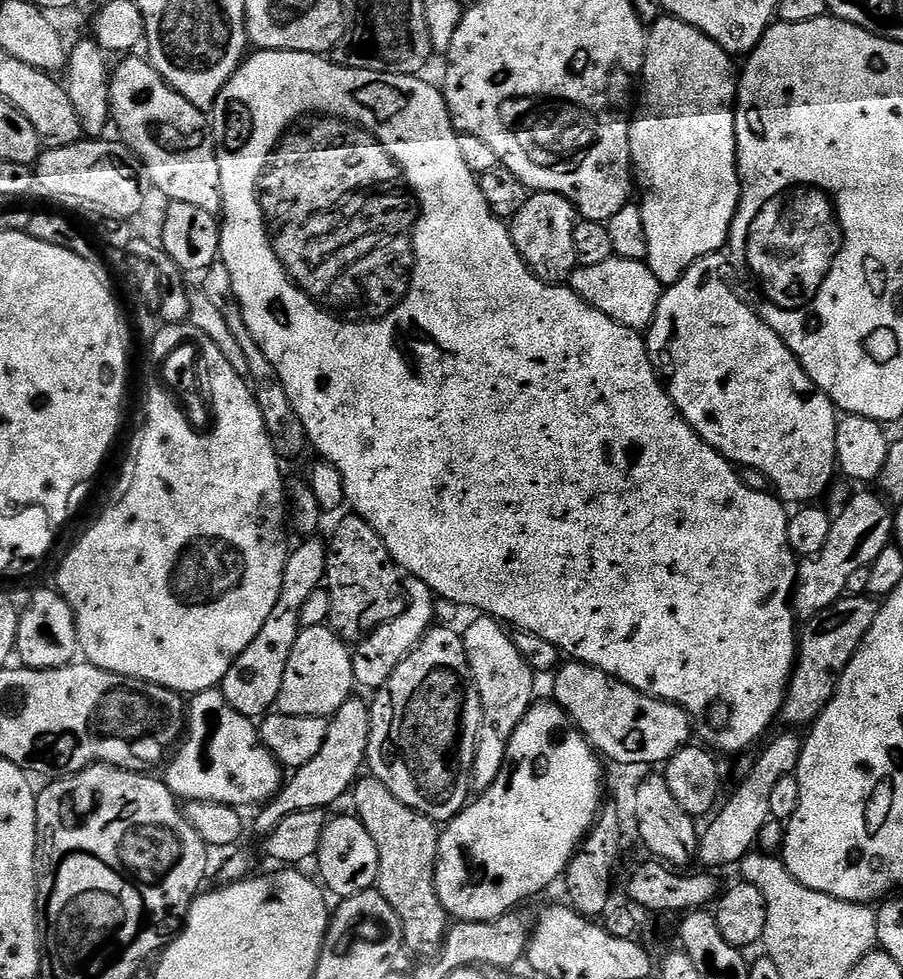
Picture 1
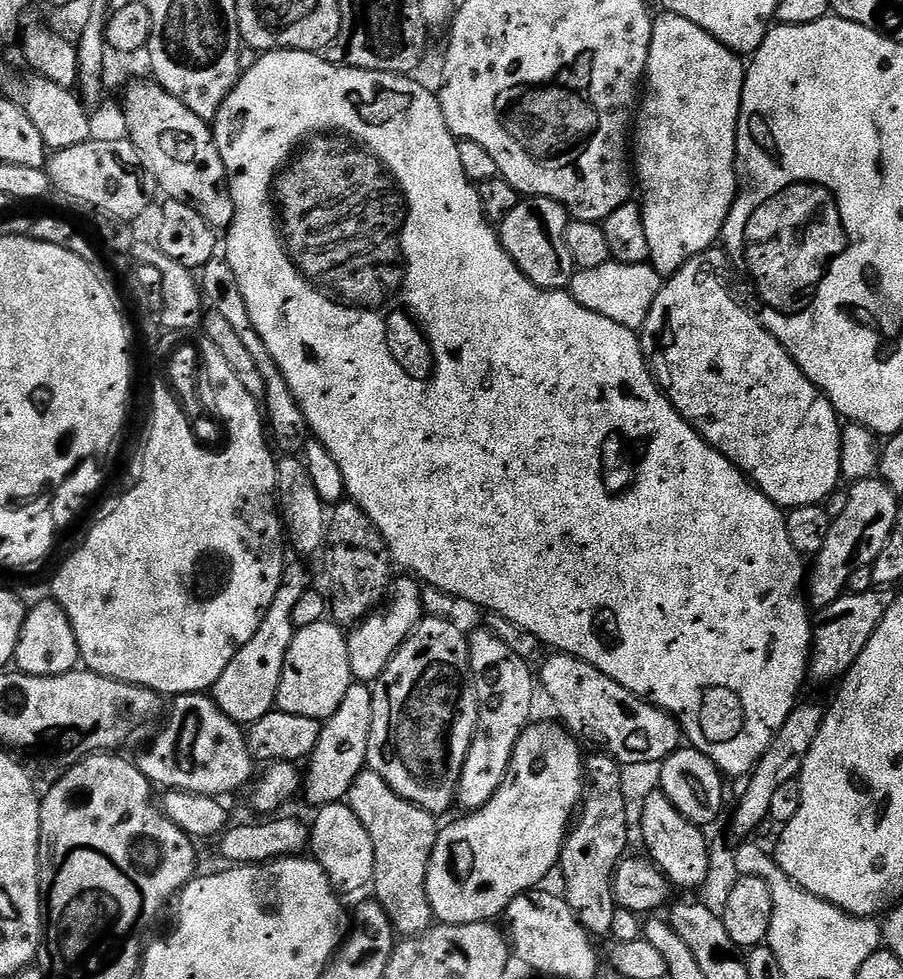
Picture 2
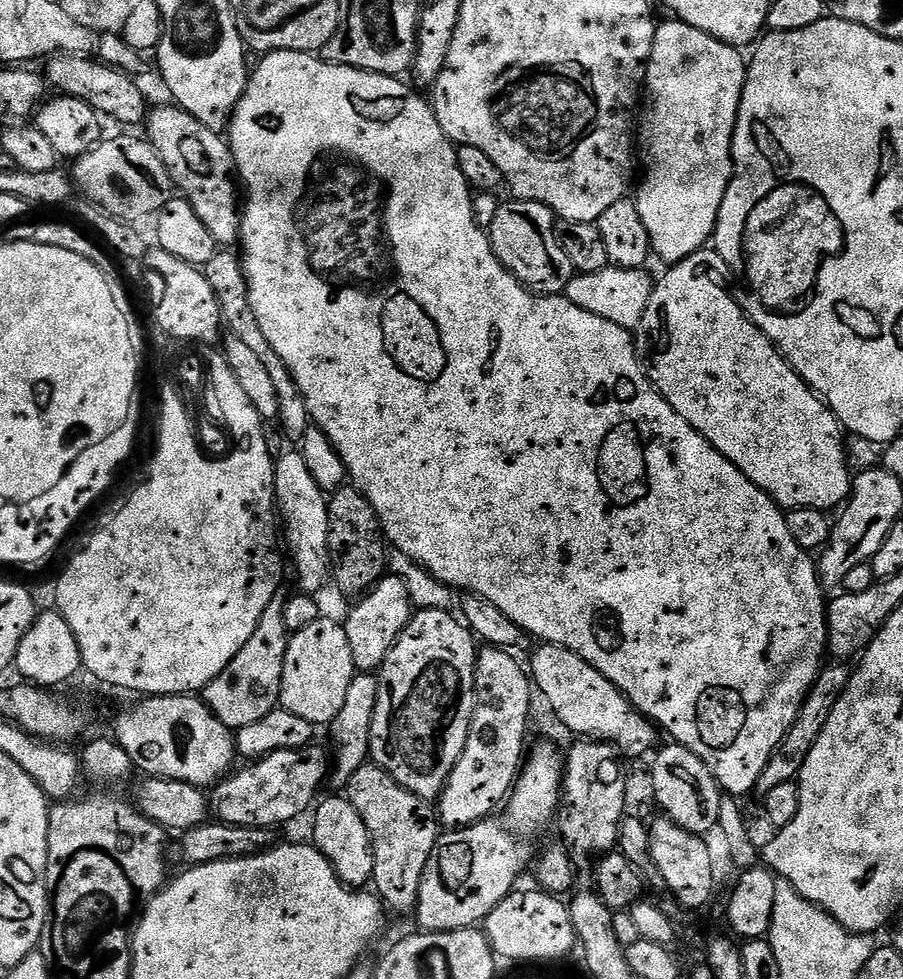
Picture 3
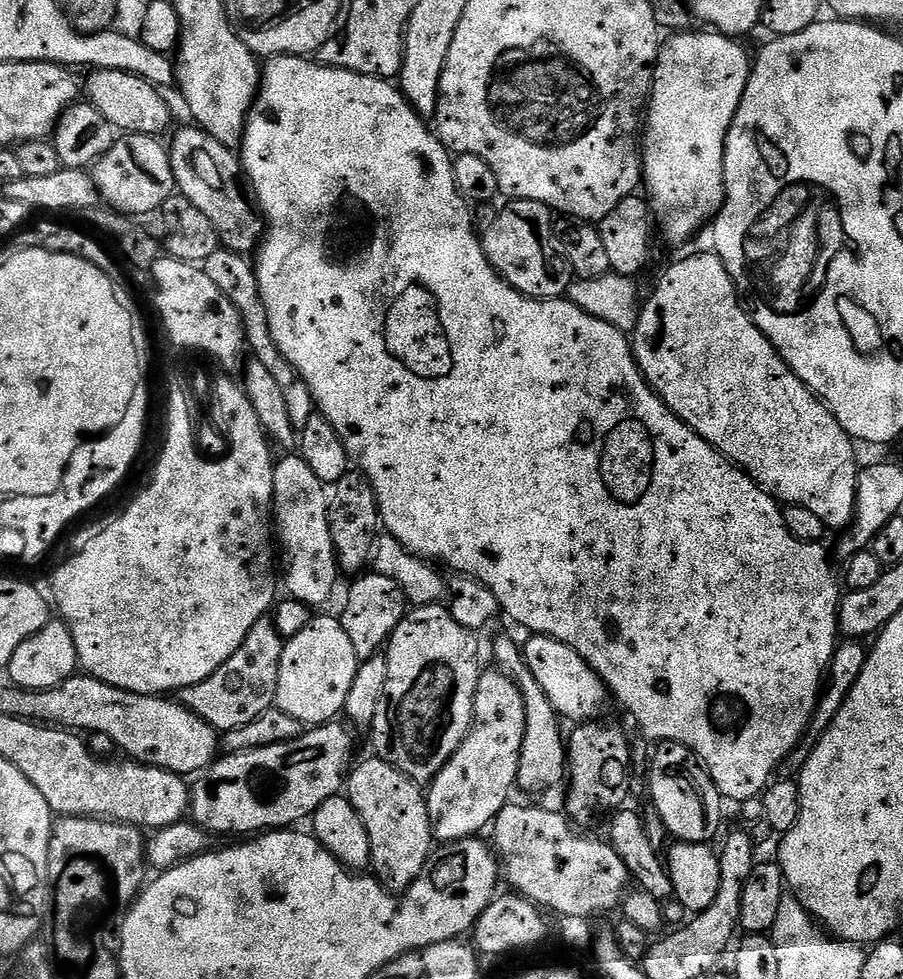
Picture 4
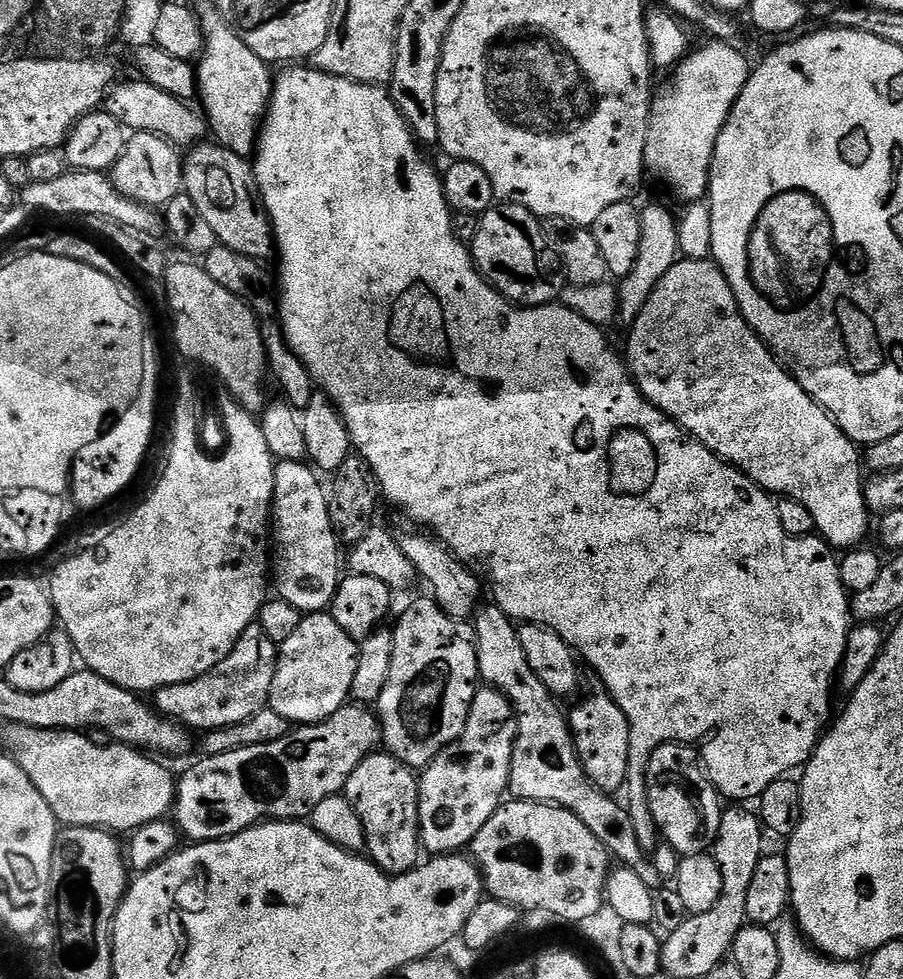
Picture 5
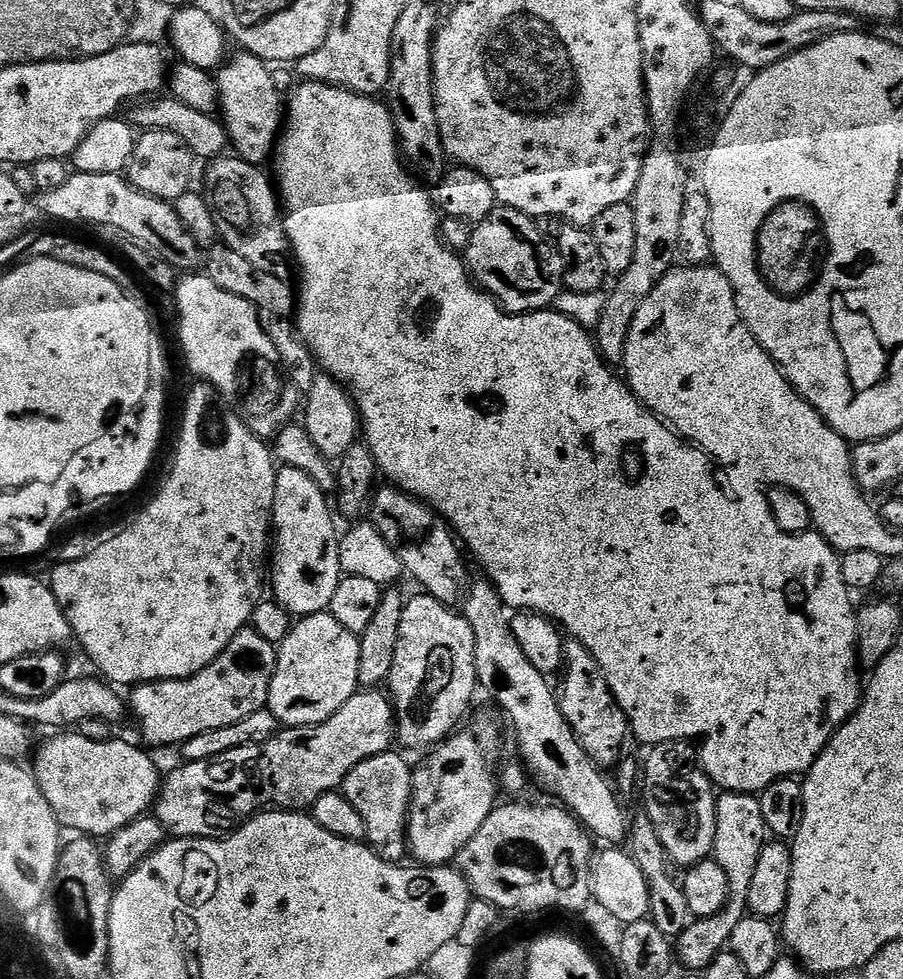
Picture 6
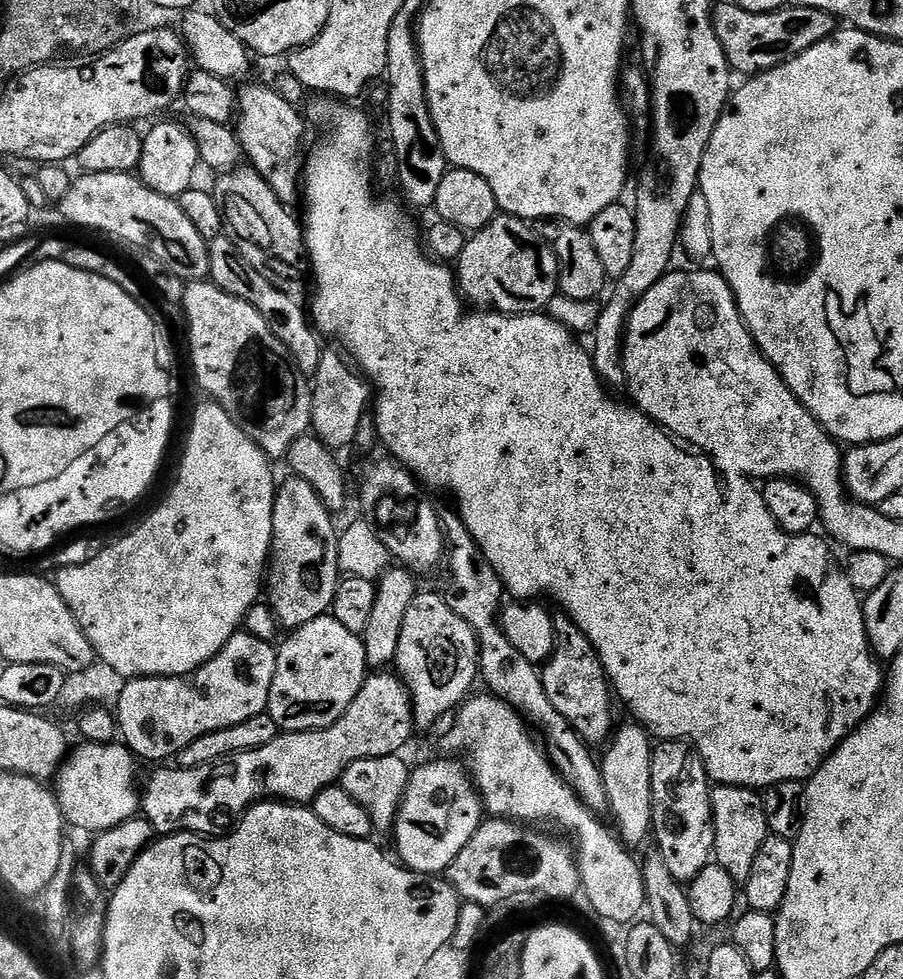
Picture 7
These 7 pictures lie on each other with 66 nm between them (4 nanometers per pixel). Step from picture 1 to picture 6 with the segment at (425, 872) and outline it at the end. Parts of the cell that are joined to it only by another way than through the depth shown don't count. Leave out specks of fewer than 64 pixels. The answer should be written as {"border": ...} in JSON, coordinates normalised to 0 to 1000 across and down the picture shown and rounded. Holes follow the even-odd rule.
{"border":[[[431,766],[414,774],[405,774],[405,778],[396,778],[381,796],[381,814],[392,827],[396,827],[405,844],[403,858],[424,878],[443,880],[446,874],[453,873],[452,828],[456,818],[457,788],[455,779],[452,781],[439,766]]]}

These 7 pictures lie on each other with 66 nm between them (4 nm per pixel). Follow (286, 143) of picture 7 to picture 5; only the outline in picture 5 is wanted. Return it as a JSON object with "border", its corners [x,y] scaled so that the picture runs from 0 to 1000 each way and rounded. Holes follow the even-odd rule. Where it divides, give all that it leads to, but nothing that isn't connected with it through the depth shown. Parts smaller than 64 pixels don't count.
{"border":[[[231,6],[220,13],[220,18],[226,36],[226,51],[216,66],[220,109],[233,128],[238,146],[265,159],[278,160],[290,134],[292,115],[301,101],[302,75],[297,75],[299,69],[293,61],[286,59],[286,55],[264,39],[261,32],[252,28],[243,8]]]}

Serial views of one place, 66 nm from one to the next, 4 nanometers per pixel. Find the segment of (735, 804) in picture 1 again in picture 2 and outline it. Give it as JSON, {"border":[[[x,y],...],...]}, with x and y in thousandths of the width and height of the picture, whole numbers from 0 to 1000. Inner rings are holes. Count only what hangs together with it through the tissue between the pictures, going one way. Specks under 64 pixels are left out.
{"border":[[[883,718],[880,725],[866,737],[866,746],[857,750],[853,762],[844,770],[844,774],[827,794],[828,802],[815,821],[815,830],[811,834],[811,850],[815,856],[828,856],[836,846],[842,846],[853,835],[853,817],[857,810],[870,799],[883,796],[888,787],[888,778],[893,778],[893,770],[897,770],[897,762],[901,762],[901,754],[906,754],[906,746],[913,736],[914,720]]]}

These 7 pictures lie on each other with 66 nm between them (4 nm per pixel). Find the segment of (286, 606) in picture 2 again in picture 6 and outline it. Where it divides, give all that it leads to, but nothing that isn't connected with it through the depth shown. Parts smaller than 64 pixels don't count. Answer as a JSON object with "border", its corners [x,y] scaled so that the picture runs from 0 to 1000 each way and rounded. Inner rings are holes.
{"border":[[[276,639],[258,652],[255,660],[250,660],[228,684],[200,695],[172,695],[150,700],[145,704],[144,731],[151,734],[154,755],[165,765],[186,764],[189,760],[204,760],[215,754],[215,750],[268,737],[268,733],[296,720],[307,665],[307,659],[295,656],[290,648]]]}

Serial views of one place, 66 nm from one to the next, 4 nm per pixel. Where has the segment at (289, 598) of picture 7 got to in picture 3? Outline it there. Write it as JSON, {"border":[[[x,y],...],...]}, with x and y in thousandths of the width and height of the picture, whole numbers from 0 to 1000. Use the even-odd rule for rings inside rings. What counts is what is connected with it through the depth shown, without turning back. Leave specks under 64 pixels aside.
{"border":[[[323,460],[305,471],[306,521],[312,536],[317,560],[323,563],[321,576],[328,579],[331,604],[337,607],[353,606],[353,601],[365,592],[365,569],[363,566],[363,512],[364,508],[348,492],[339,472],[331,461]]]}

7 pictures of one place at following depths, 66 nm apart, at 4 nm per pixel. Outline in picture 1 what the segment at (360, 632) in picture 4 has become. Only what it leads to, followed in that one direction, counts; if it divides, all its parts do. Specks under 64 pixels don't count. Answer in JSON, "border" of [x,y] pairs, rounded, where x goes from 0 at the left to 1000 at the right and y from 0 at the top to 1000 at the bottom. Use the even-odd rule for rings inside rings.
{"border":[[[453,587],[446,589],[445,596],[447,608],[452,610],[450,623],[445,623],[441,631],[427,635],[422,641],[415,641],[409,650],[404,650],[393,659],[390,666],[390,693],[398,702],[400,699],[403,703],[424,704],[436,684],[461,663],[463,656],[474,647],[475,641],[480,640],[483,633],[484,610],[476,603],[476,599]]]}

